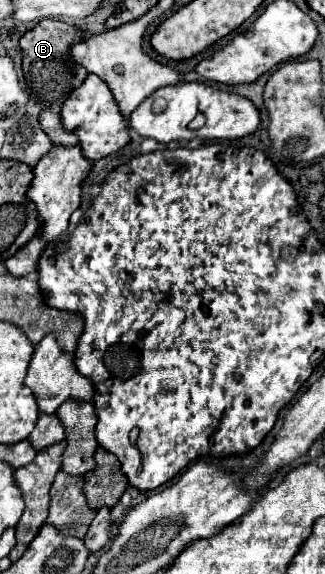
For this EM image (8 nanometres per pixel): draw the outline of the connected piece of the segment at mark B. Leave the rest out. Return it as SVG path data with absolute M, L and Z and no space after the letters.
M42 20L36 28L32 28L20 38L22 72L24 72L26 86L36 102L58 108L64 104L66 96L84 82L84 78L88 76L86 68L74 64L68 54L70 46L74 42L80 42L82 38L84 36L76 26L68 26L66 22L58 22L58 20Z

